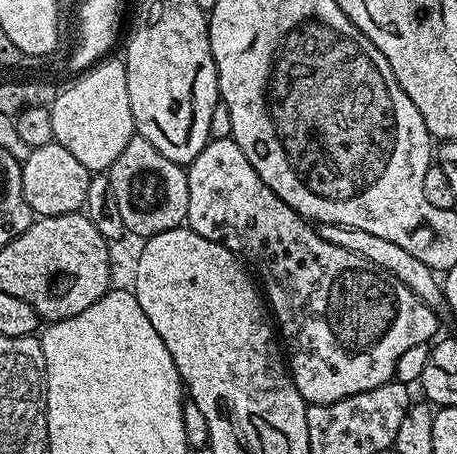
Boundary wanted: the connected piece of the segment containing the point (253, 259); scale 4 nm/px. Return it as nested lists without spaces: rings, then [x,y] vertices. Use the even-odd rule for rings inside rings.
[[[211,139],[208,141],[205,149],[201,149],[198,157],[186,168],[186,173],[189,181],[189,213],[186,226],[190,227],[192,231],[201,233],[201,237],[205,237],[209,241],[225,245],[253,268],[254,274],[261,280],[261,287],[265,292],[270,314],[277,324],[278,334],[286,346],[287,343],[291,346],[291,355],[289,351],[291,379],[297,385],[301,397],[306,399],[308,404],[336,403],[350,395],[365,393],[369,389],[377,389],[377,385],[392,382],[395,379],[397,357],[401,357],[401,353],[405,353],[405,349],[409,349],[409,345],[423,343],[423,323],[441,323],[440,316],[433,308],[430,307],[428,311],[423,311],[422,301],[401,281],[392,278],[386,271],[375,267],[369,261],[365,261],[357,253],[349,253],[349,249],[341,249],[341,245],[329,245],[329,241],[321,238],[318,230],[308,220],[295,212],[289,205],[285,205],[285,201],[281,201],[281,197],[277,197],[277,193],[273,193],[273,189],[269,189],[269,185],[265,185],[265,181],[261,181],[261,177],[253,169],[253,165],[249,165],[245,153],[241,153],[241,149],[234,139]]]

